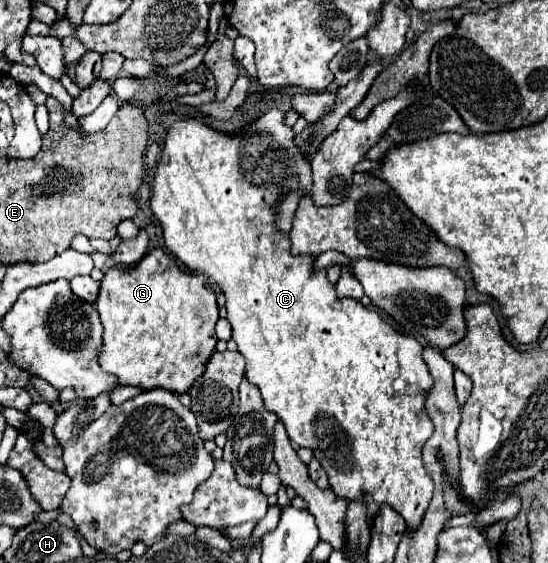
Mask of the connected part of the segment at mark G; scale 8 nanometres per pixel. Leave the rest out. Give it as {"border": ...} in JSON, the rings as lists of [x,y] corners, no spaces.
{"border":[[[153,248],[131,268],[109,268],[101,280],[95,306],[103,322],[103,352],[99,354],[99,364],[105,372],[115,374],[121,386],[187,392],[193,380],[203,374],[203,366],[215,350],[217,338],[213,326],[219,318],[215,290],[207,284],[207,278],[183,272],[161,248]]]}

